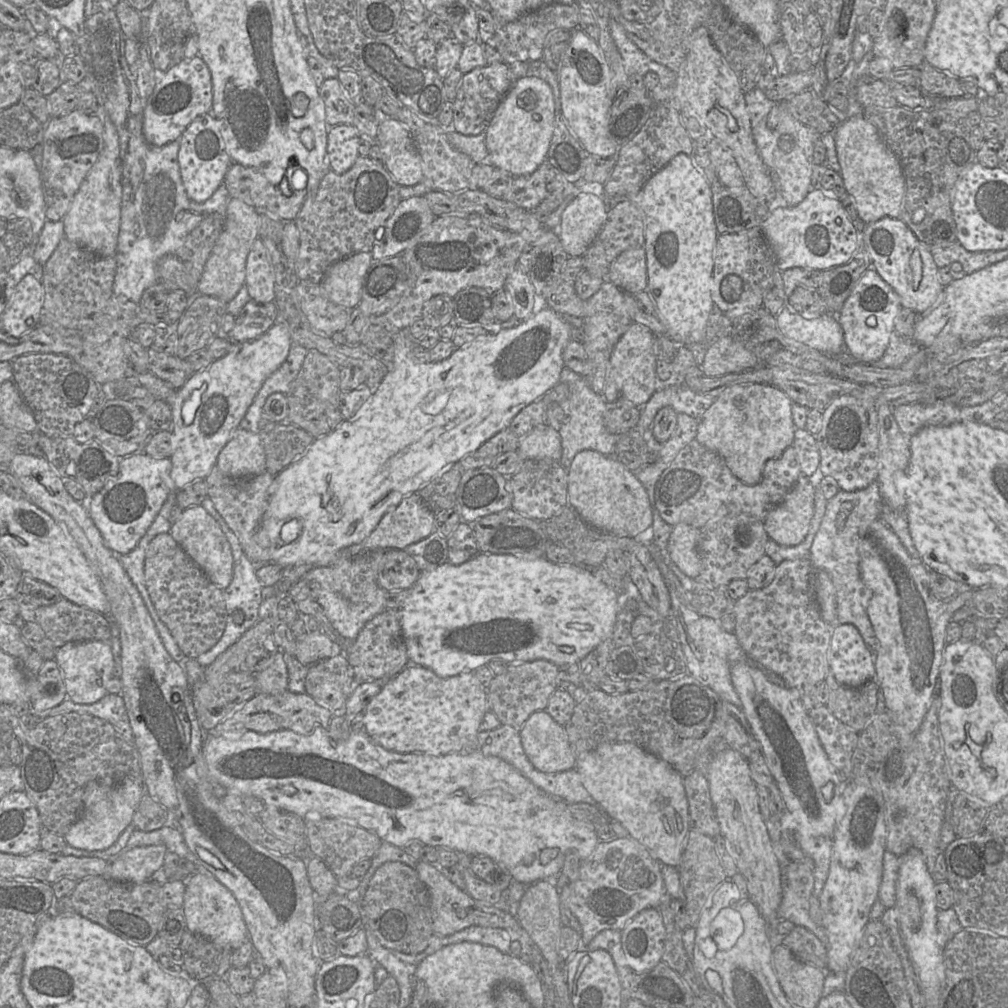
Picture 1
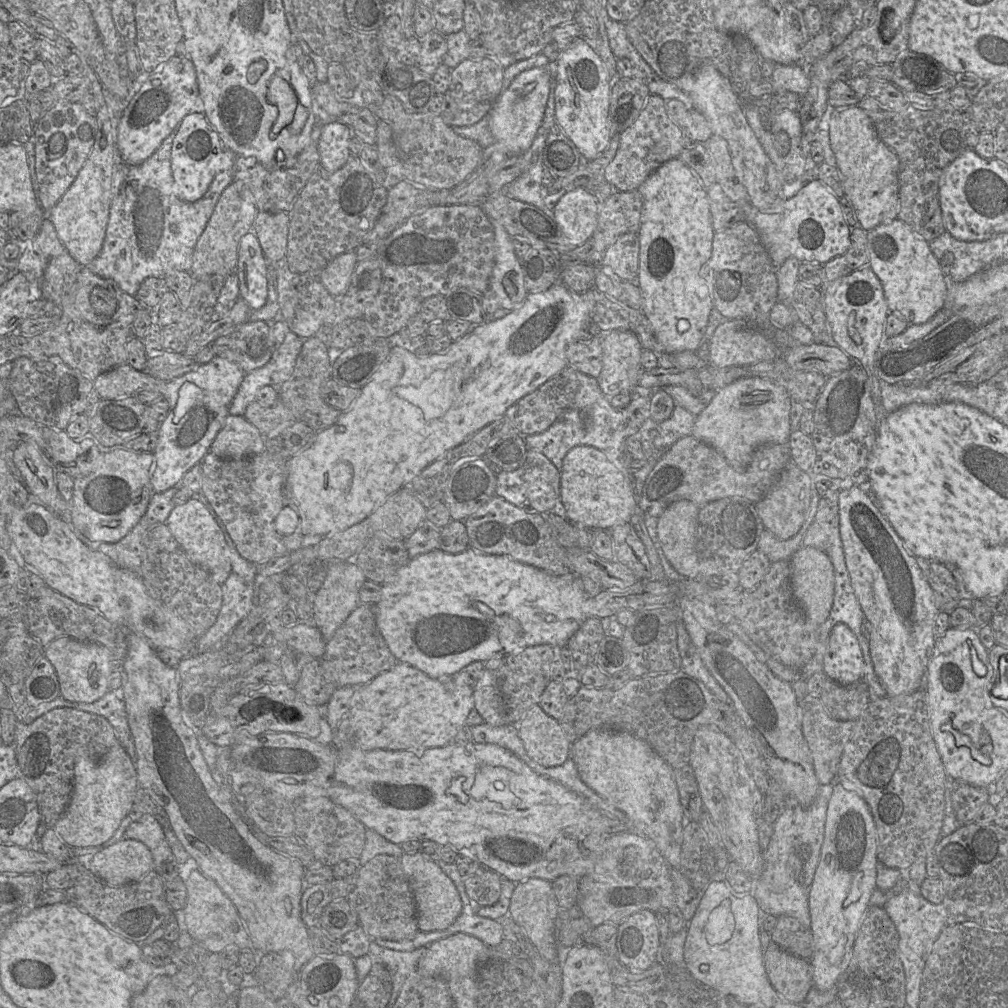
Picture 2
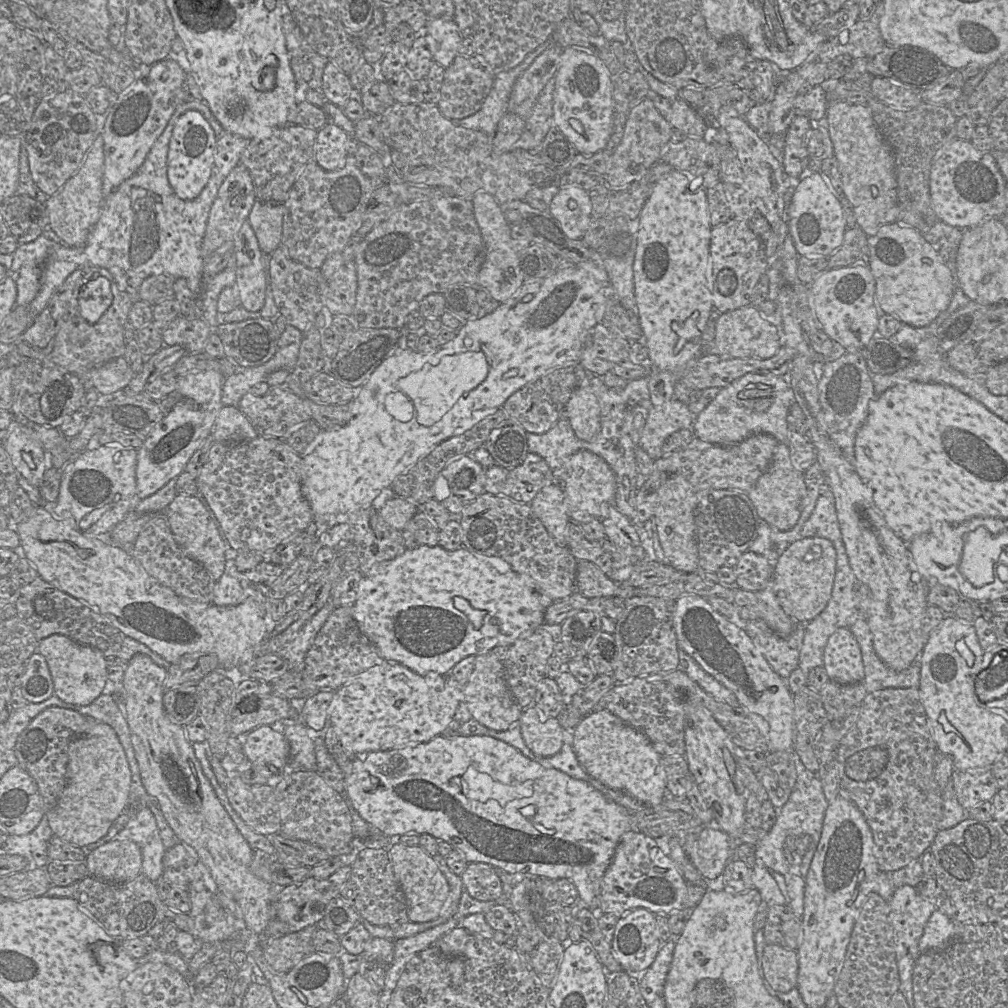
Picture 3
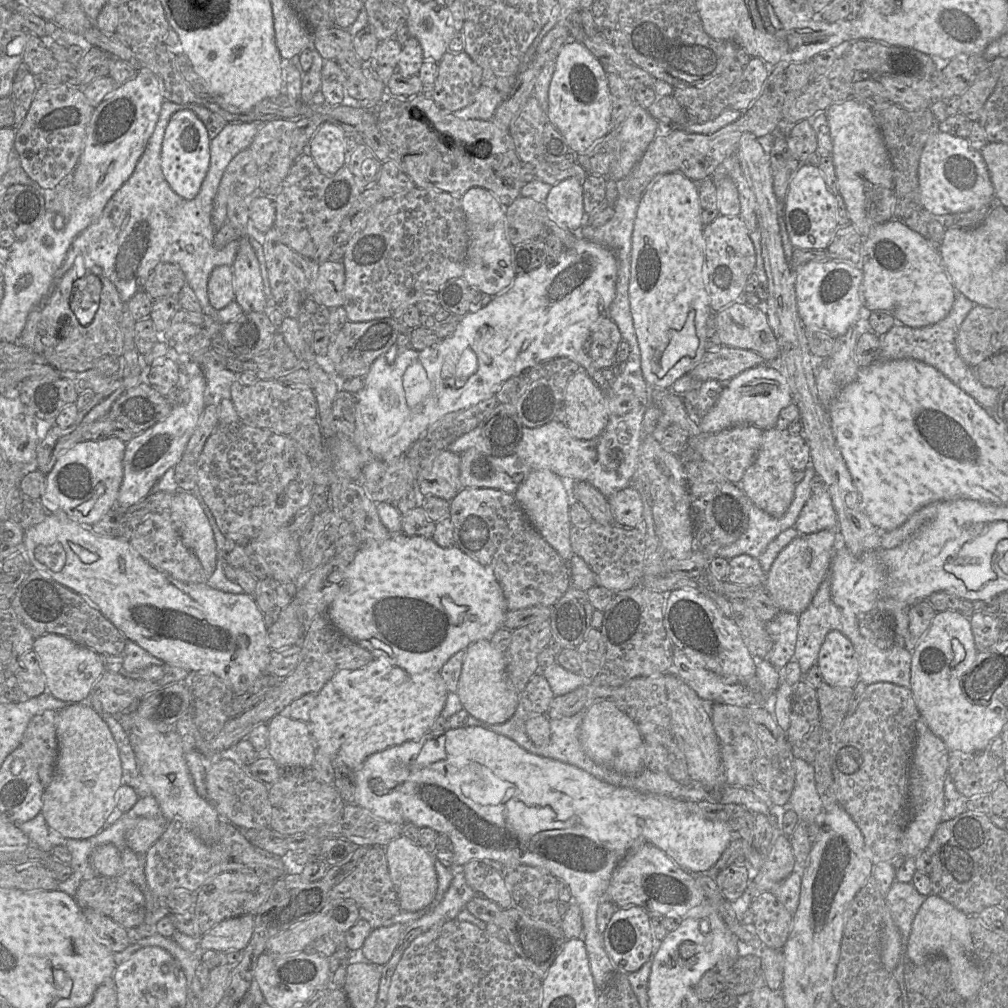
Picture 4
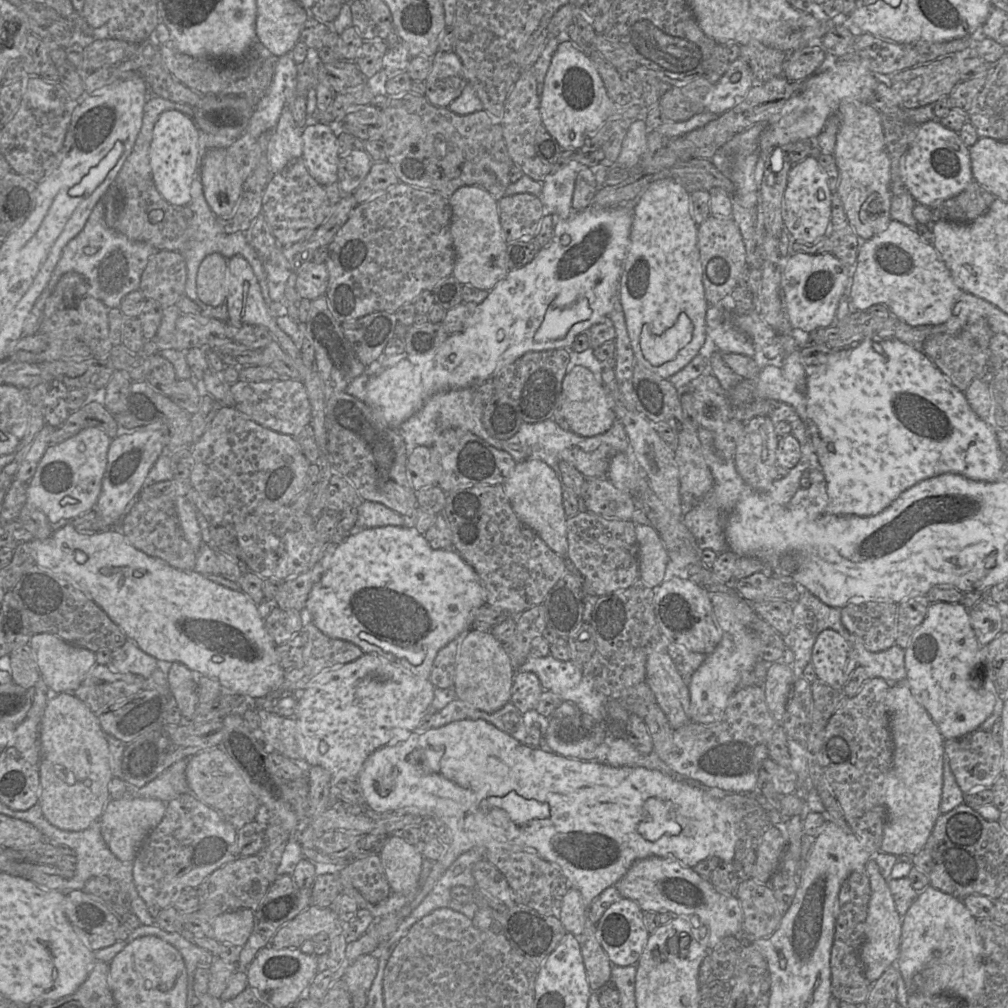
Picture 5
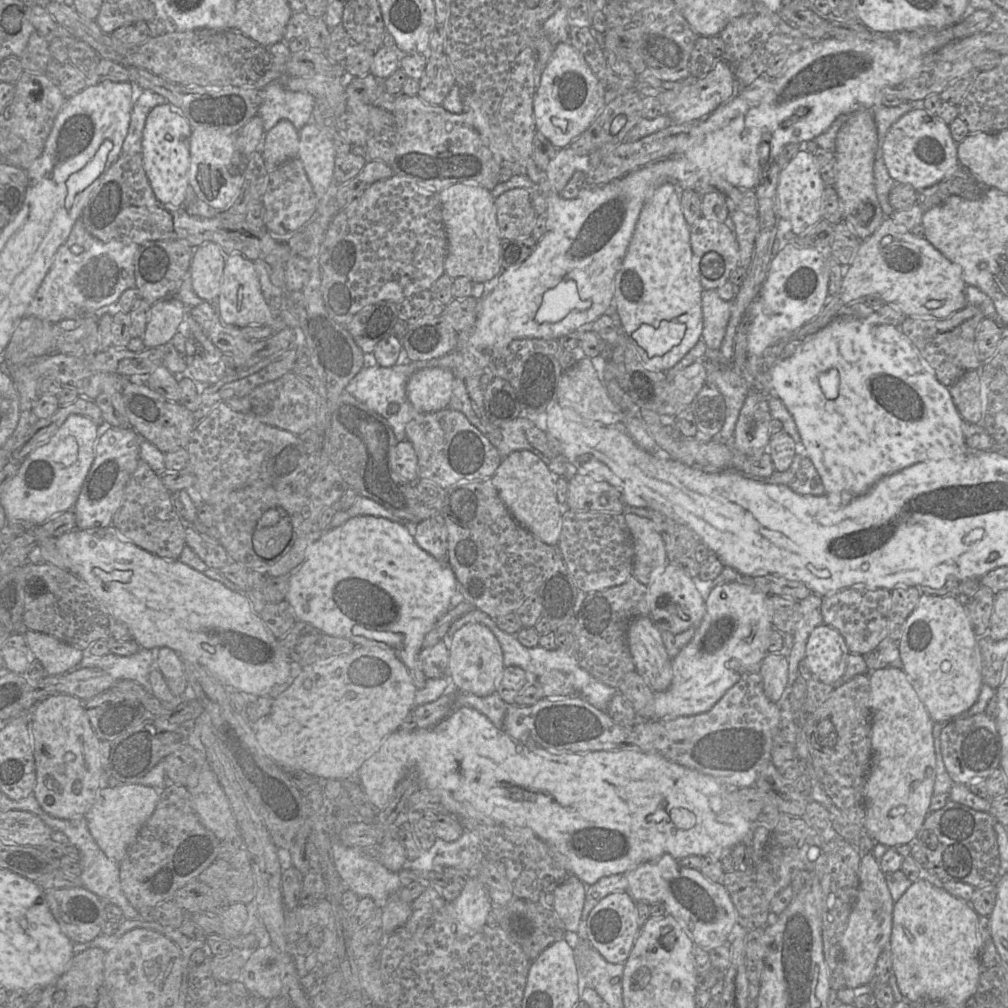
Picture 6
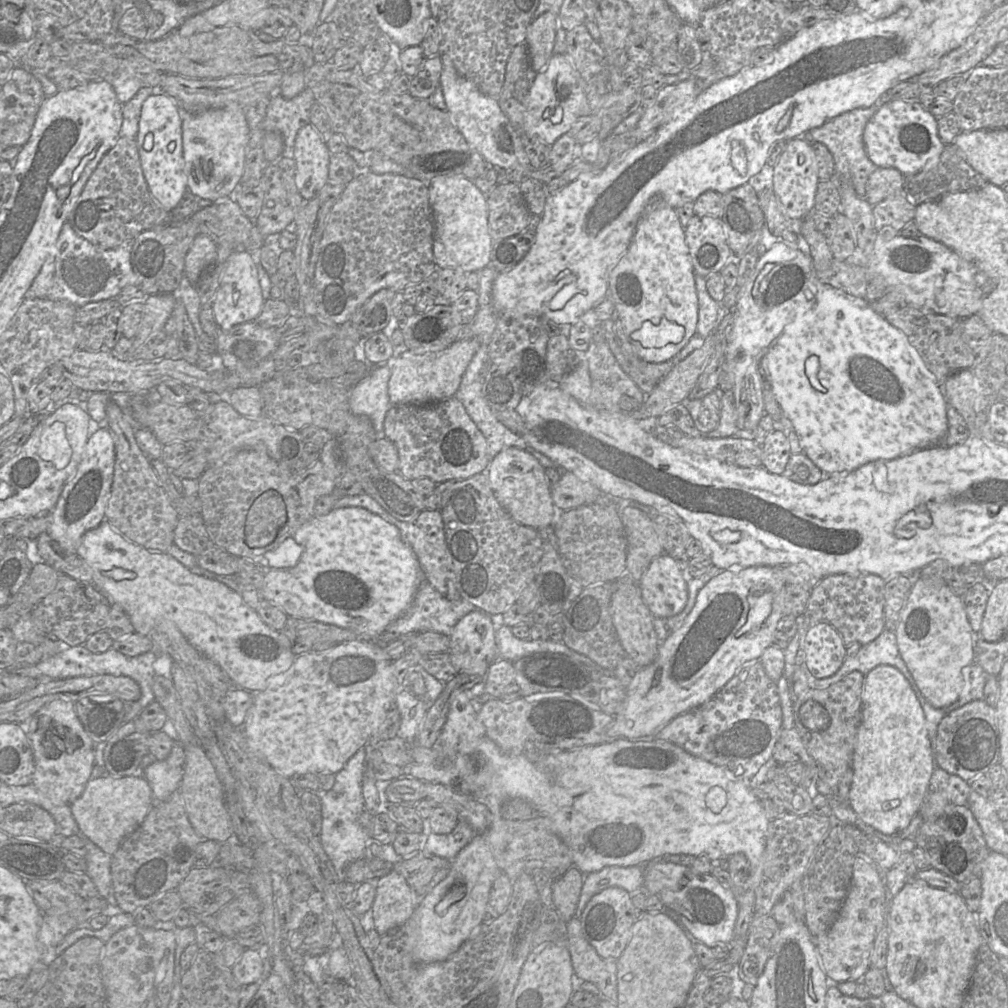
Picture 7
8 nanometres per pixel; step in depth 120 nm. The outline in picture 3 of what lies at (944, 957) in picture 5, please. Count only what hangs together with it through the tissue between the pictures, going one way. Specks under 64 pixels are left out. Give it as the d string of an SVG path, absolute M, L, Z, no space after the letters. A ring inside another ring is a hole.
M936 909L930 916L929 920L927 921L924 928L923 935L921 936L919 940L920 954L922 952L926 952L929 950L942 948L949 941L949 939L954 935L954 929L956 924L962 924L962 923L957 923L951 920L941 911Z

